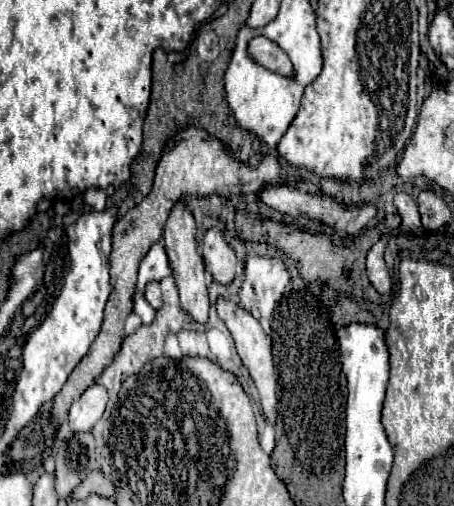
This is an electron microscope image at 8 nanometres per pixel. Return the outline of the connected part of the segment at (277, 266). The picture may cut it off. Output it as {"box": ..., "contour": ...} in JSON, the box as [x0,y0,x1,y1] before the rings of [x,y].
{"box":[237,256,291,322],"contour":[[[249,256],[247,278],[237,296],[243,308],[249,308],[257,320],[267,322],[277,300],[283,296],[291,282],[291,274],[281,258],[271,256]]]}

